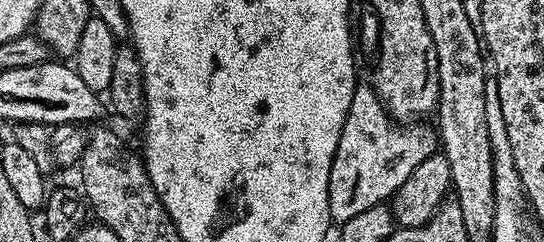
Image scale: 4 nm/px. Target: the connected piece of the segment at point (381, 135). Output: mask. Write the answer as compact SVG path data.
M357 83L354 90L354 98L350 98L350 110L346 114L346 122L342 126L342 138L338 138L338 150L334 150L334 162L330 166L330 214L333 221L343 222L359 214L362 210L369 210L375 204L387 201L398 190L398 186L402 186L402 182L406 182L406 178L410 178L410 174L414 174L414 169L422 162L426 162L426 158L437 155L438 152L438 132L435 127L432 128L428 122L412 122L405 126L403 123L397 122L393 117L389 116L388 109L384 107L380 100L380 95L376 93L375 87L371 83Z

